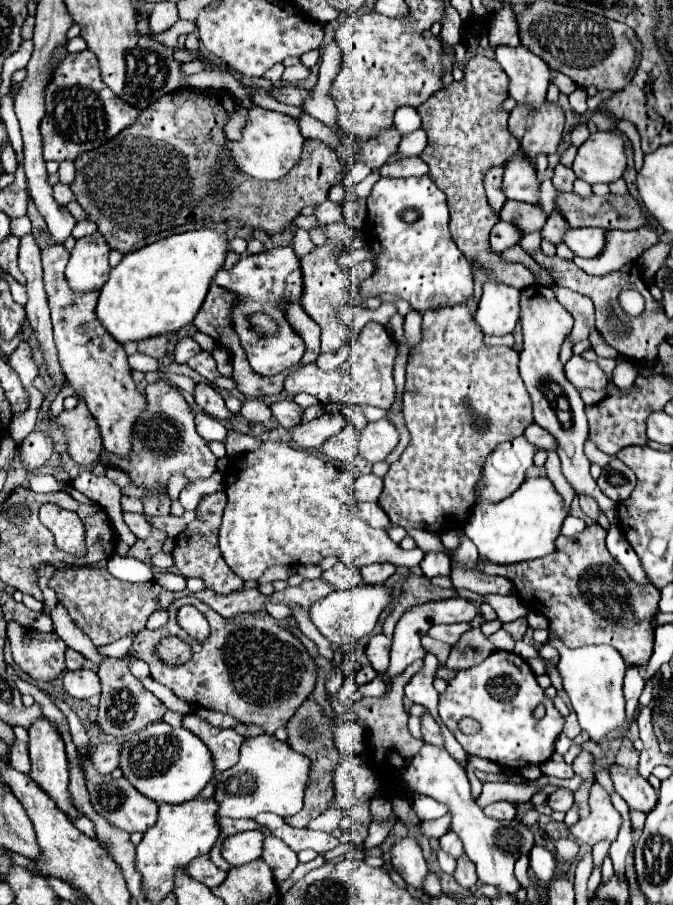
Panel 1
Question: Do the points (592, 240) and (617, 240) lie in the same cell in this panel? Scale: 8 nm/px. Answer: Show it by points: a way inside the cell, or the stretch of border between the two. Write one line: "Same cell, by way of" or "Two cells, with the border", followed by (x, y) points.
Two cells, with the border (575, 256), (585, 258), (594, 258), (600, 256), (604, 252), (607, 230)

